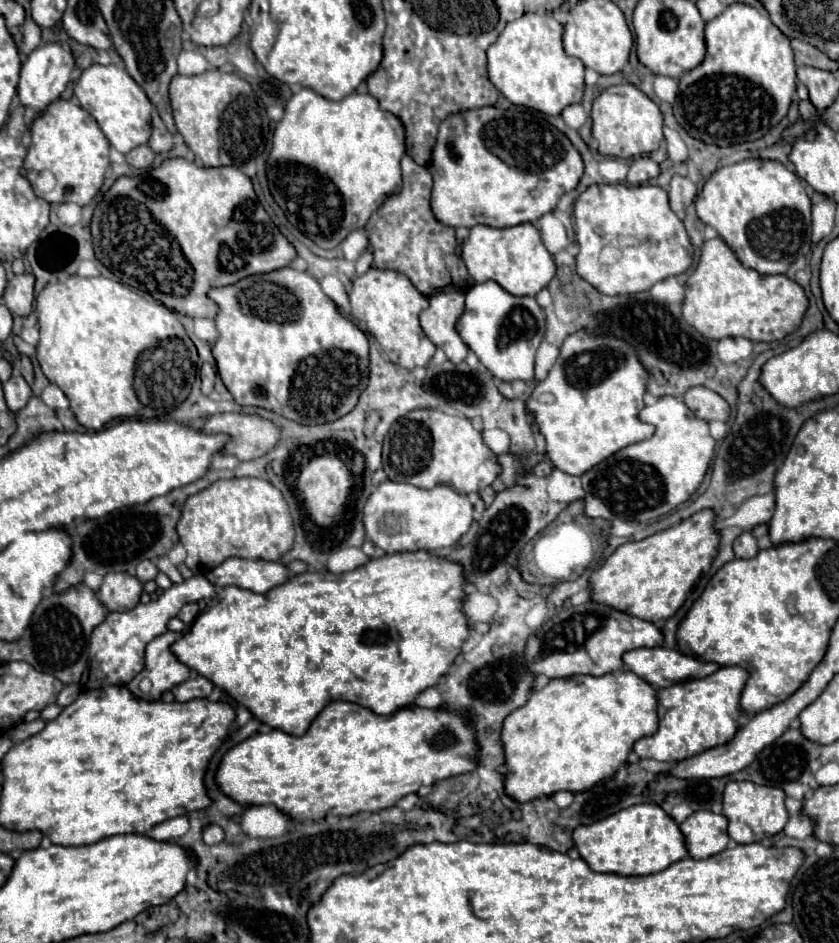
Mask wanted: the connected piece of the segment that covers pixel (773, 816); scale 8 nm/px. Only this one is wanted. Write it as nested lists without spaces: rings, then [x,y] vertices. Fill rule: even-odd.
[[[728,781],[724,787],[724,817],[728,819],[728,835],[736,843],[756,843],[764,837],[780,833],[788,821],[788,811],[784,807],[784,791],[776,787],[756,785],[752,781]]]

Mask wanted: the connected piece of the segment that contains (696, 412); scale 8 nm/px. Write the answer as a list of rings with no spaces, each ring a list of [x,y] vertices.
[[[706,387],[688,389],[684,395],[684,403],[688,405],[688,409],[692,409],[694,417],[700,417],[706,423],[726,421],[728,413],[730,413],[728,403],[718,393],[714,393],[712,389],[706,389]]]

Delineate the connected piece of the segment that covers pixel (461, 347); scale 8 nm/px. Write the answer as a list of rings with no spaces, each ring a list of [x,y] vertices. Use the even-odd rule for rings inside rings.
[[[442,291],[428,297],[430,305],[420,313],[420,325],[426,337],[440,347],[452,363],[464,361],[468,347],[456,331],[456,321],[464,313],[462,291]]]

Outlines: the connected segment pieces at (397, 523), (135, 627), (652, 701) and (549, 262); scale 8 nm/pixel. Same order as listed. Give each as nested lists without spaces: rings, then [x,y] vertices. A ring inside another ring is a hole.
[[[384,481],[370,495],[364,507],[364,527],[372,543],[386,553],[400,551],[434,551],[440,547],[452,547],[472,525],[474,507],[468,495],[456,493],[448,485],[436,485],[432,489],[418,489],[408,483]]]
[[[192,575],[190,579],[182,581],[180,585],[172,585],[168,591],[164,591],[156,601],[150,601],[148,605],[138,603],[134,609],[124,613],[108,613],[106,621],[100,623],[92,631],[92,643],[90,643],[90,683],[86,689],[96,687],[108,687],[108,685],[128,685],[142,669],[144,669],[144,647],[158,635],[166,633],[168,619],[176,617],[180,607],[190,601],[200,601],[206,597],[214,597],[214,585],[204,575]]]
[[[626,669],[602,677],[574,675],[570,679],[552,679],[546,687],[534,691],[526,705],[504,719],[500,735],[508,769],[504,777],[504,793],[518,803],[528,803],[536,797],[550,797],[556,791],[586,791],[598,781],[612,777],[626,761],[632,745],[640,737],[652,735],[658,729],[656,705],[656,689]]]
[[[520,223],[504,229],[474,225],[462,245],[462,261],[472,281],[484,283],[492,279],[512,295],[536,295],[556,275],[554,259],[532,223]]]

